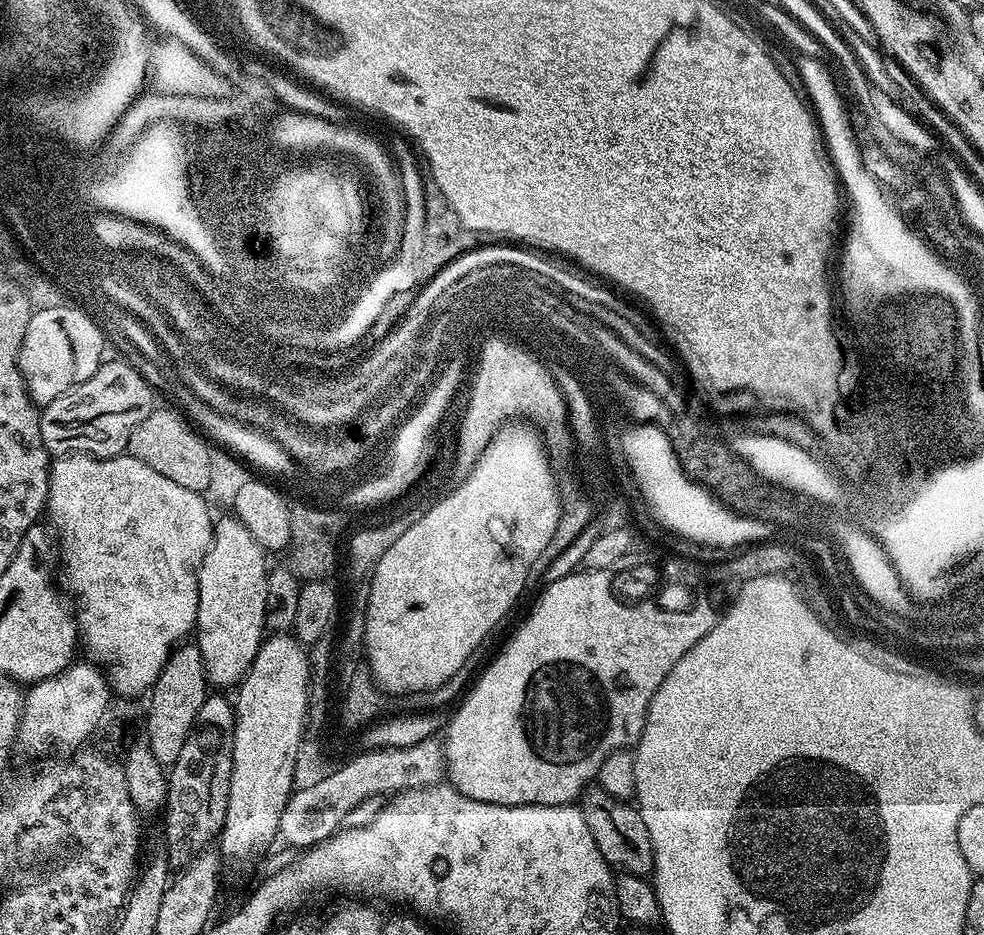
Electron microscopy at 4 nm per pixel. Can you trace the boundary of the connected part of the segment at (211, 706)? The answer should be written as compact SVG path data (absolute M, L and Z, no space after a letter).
M210 694L202 702L202 710L198 710L195 726L186 738L186 746L182 746L182 754L178 754L178 762L171 765L168 777L168 802L163 809L164 832L168 835L168 848L172 851L173 861L187 862L209 847L208 844L219 837L226 822L226 806L230 798L230 774L234 758L234 730L236 729L236 710L231 699Z

